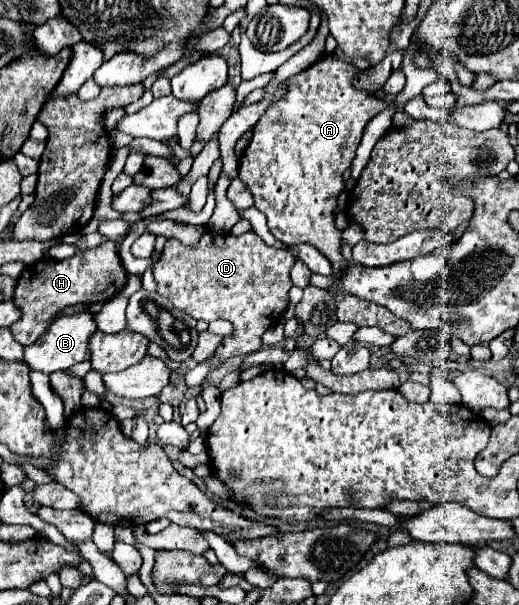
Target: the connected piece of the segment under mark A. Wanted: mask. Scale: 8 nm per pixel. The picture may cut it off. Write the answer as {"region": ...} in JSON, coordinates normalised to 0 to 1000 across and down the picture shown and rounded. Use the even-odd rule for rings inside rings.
{"region":[[[626,89],[584,119],[553,129],[549,155],[538,165],[522,169],[511,188],[499,195],[487,215],[484,238],[476,241],[476,248],[461,264],[461,294],[484,314],[491,327],[491,344],[514,357],[522,387],[553,407],[565,407],[572,400],[603,403],[626,423],[634,423],[645,456],[657,450],[665,436],[653,417],[657,383],[642,370],[649,321],[665,307],[661,284],[676,274],[684,261],[684,248],[696,235],[707,198],[738,185],[742,179],[761,179],[761,169],[730,165],[723,155],[707,149],[684,149],[680,129],[688,122],[692,122],[688,109],[672,106],[649,89]]]}

